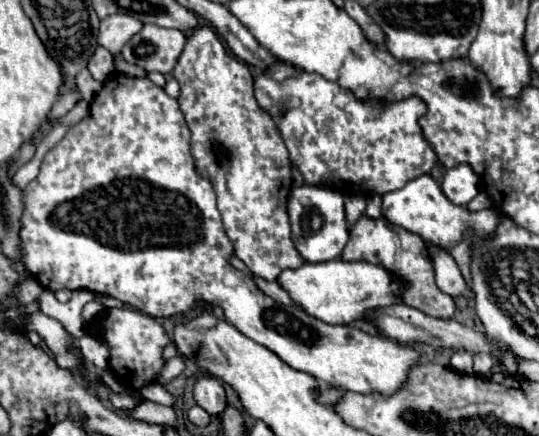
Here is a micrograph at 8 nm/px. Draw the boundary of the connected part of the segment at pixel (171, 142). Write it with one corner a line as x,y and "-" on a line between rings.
122,72
110,74
100,94
90,102
90,116
72,126
44,156
38,178
22,190
22,202
22,262
46,290
90,290
112,296
154,318
188,314
196,306
220,306
226,322
272,350
294,370
312,374
340,390
362,394
394,394
420,356
410,346
370,336
356,326
332,326
304,314
300,308
278,304
256,286
254,276
230,264
234,244
224,232
210,180
196,170
184,114
178,102
148,78
134,78

